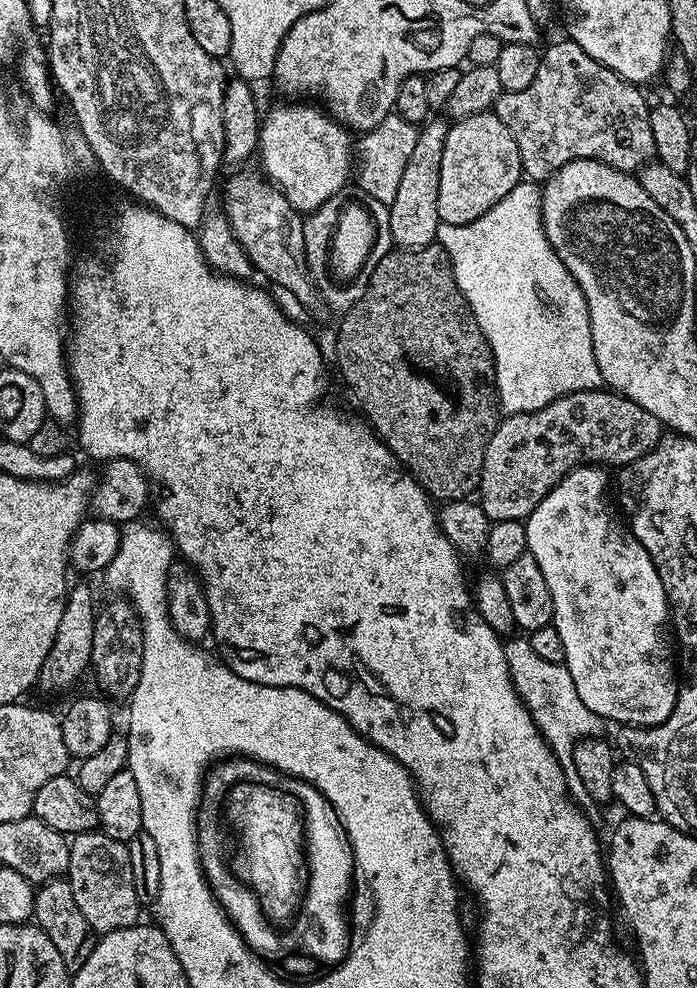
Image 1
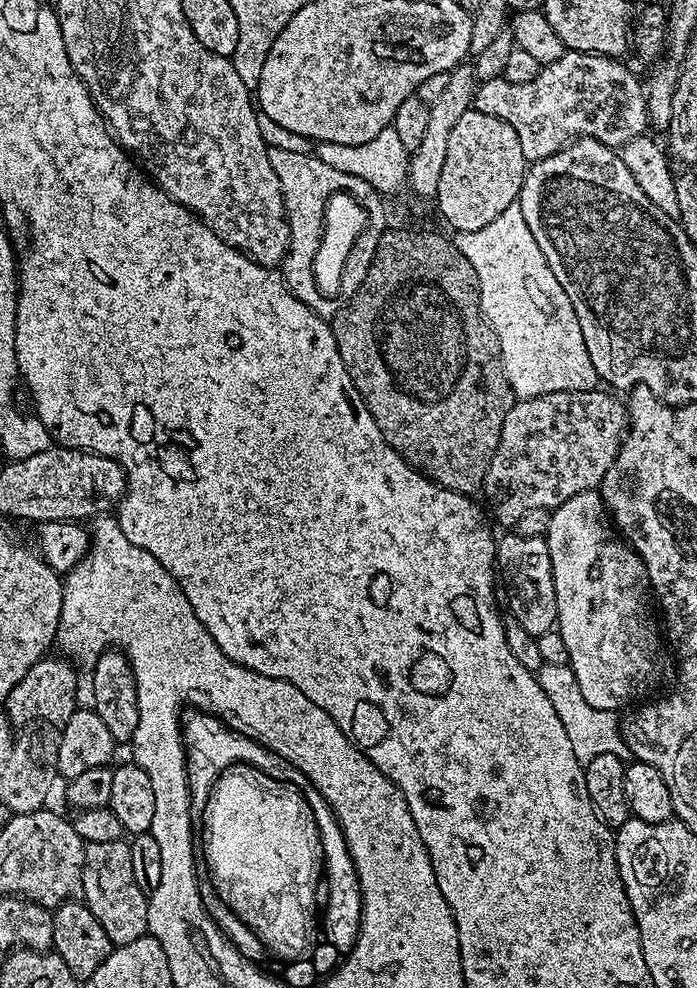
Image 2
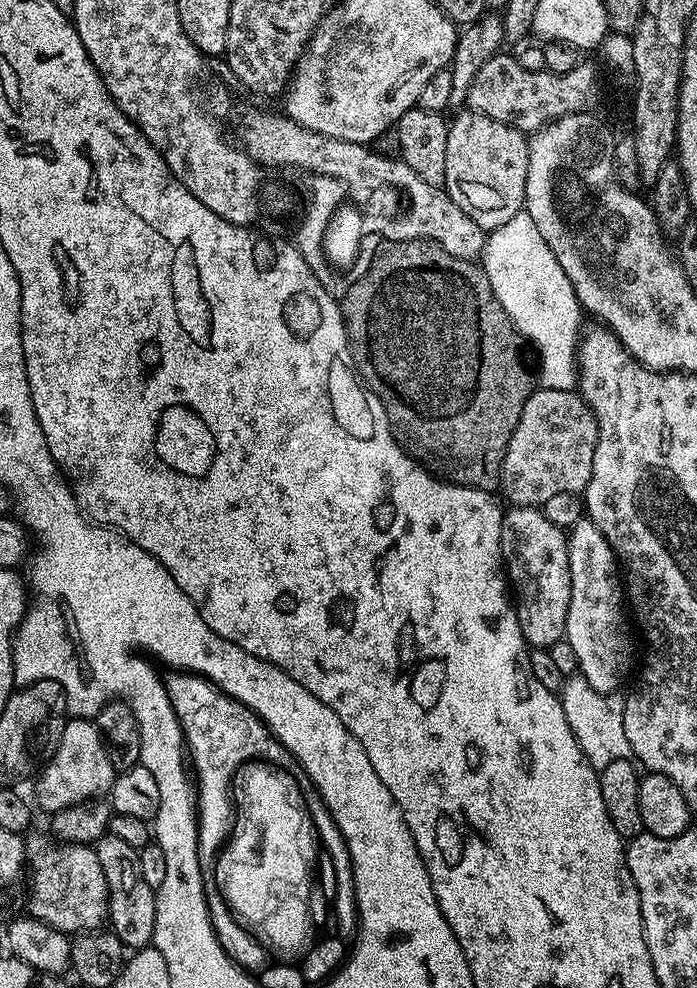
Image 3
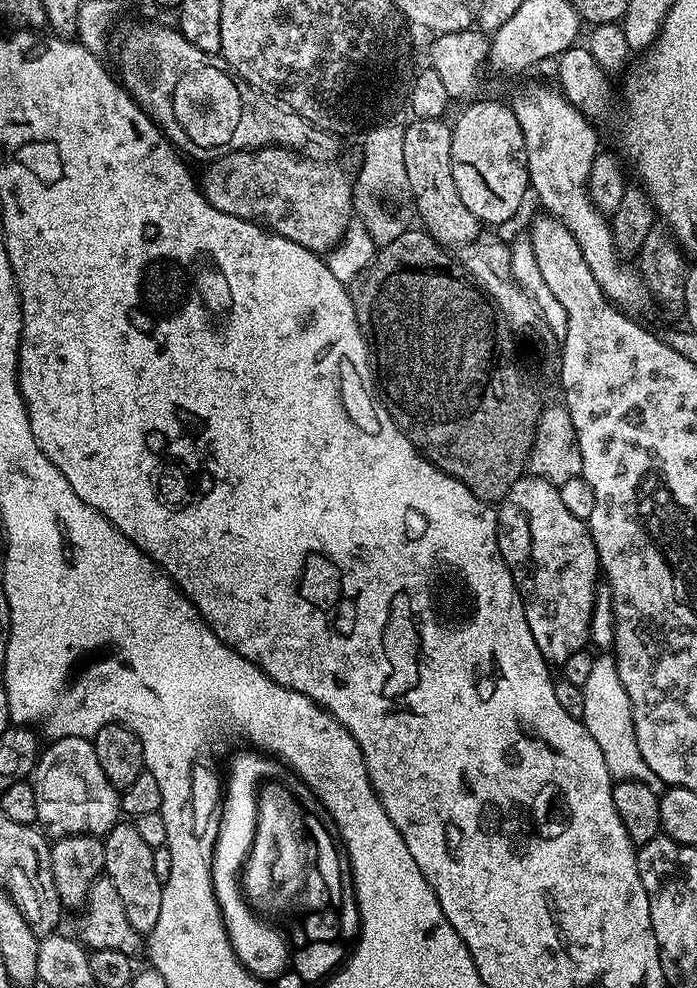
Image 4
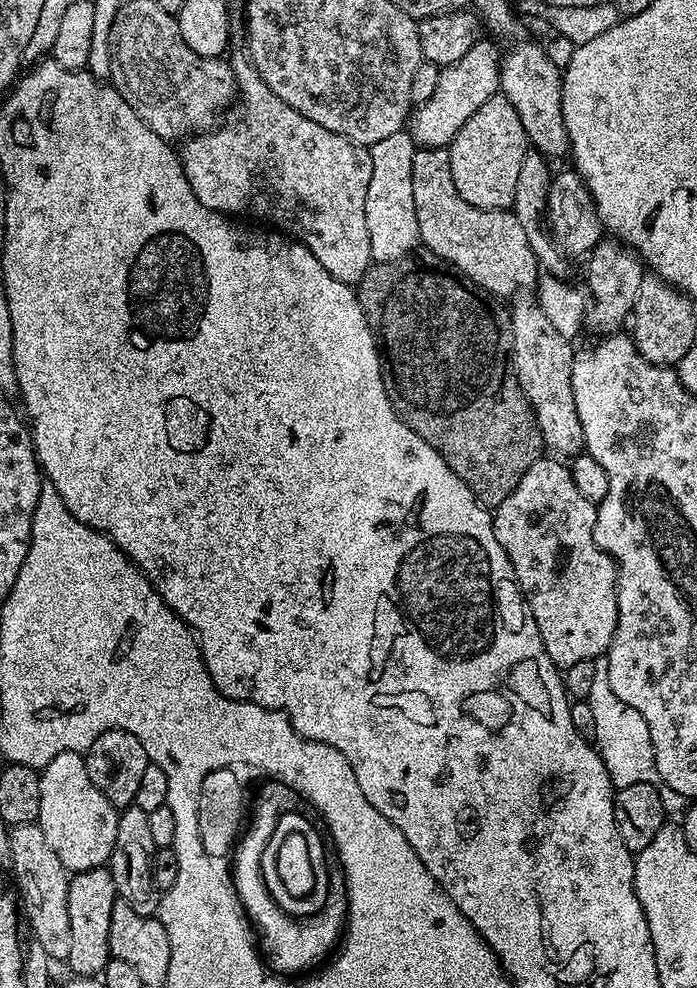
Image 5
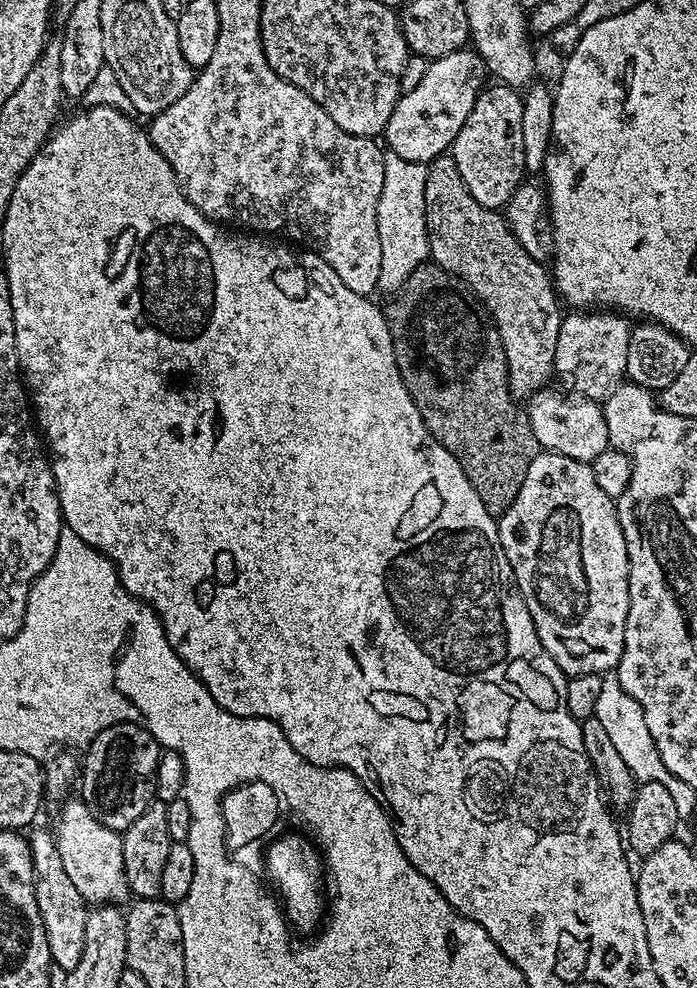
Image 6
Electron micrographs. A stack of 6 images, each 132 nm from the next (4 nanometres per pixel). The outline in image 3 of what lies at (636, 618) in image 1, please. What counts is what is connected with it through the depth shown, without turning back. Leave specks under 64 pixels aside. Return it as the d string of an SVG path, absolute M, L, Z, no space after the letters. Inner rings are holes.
M581 518L567 533L568 562L570 564L570 610L566 614L566 630L564 635L574 646L574 654L578 658L579 675L590 682L590 686L599 692L615 693L616 688L628 676L632 668L632 640L628 637L628 628L624 625L626 616L626 592L622 587L622 568L616 559L616 552L606 542L602 530L594 526L594 522Z

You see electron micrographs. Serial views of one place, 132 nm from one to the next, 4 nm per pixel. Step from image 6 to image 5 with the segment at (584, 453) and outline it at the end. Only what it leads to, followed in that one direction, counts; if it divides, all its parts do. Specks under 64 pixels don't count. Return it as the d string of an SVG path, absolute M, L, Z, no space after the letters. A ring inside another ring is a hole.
M519 293L511 301L510 315L513 372L535 410L545 447L566 456L579 455L585 447L582 424L578 419L577 406L574 404L572 362L575 347L554 329L539 301L529 293Z

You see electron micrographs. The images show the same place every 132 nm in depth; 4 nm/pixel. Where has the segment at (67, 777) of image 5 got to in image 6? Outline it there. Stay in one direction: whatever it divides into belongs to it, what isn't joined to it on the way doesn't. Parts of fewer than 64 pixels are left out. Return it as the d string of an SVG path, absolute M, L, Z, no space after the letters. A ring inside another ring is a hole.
M79 798L69 799L61 808L64 809L60 812L60 825L54 828L54 835L58 854L62 854L62 866L66 869L70 882L74 882L78 894L82 894L85 902L96 906L119 905L120 900L127 901L130 893L122 858L123 835L102 826L102 822L98 822L94 814L90 814L84 801Z

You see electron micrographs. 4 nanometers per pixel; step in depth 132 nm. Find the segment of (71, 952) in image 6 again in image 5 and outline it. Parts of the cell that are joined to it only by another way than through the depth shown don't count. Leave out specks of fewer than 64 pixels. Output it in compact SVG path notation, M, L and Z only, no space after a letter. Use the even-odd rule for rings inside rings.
M39 823L15 825L10 831L9 840L13 855L10 872L11 875L16 875L16 884L20 887L18 896L22 901L22 912L26 917L27 927L28 924L32 927L31 939L41 944L50 961L67 961L70 954L70 873L65 868L62 858L58 858L58 854L54 854L54 850L47 844L46 834L42 834Z

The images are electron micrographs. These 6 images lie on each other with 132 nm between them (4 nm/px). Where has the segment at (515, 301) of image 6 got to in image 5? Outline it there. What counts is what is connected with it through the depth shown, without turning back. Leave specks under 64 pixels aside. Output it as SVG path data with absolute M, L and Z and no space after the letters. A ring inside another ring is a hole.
M417 147L414 158L412 159L412 181L414 182L414 210L418 214L418 230L420 231L420 244L423 245L431 255L442 258L448 264L451 264L457 272L461 272L466 278L470 278L480 288L484 288L487 292L491 292L497 298L515 297L519 293L527 293L529 290L537 287L537 280L541 274L541 267L536 262L534 250L530 250L530 238L526 238L526 230L522 230L522 222L518 222L518 218L511 210L493 210L490 208L479 208L470 202L466 202L466 198L462 198L462 194L458 194L458 186L454 186L454 178L450 170L450 154L448 148L422 148Z

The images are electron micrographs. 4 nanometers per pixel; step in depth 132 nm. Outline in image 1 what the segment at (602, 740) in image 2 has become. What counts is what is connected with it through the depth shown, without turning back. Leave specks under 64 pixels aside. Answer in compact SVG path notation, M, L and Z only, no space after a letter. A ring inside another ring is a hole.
M512 638L504 644L506 666L510 670L512 684L520 695L520 701L528 707L528 713L534 718L536 729L544 736L545 742L552 747L552 753L561 762L571 761L572 747L580 740L595 740L605 735L606 721L582 698L578 698L578 690L574 687L574 678L570 678L570 670L563 663L545 662L534 650L530 650L527 638Z

